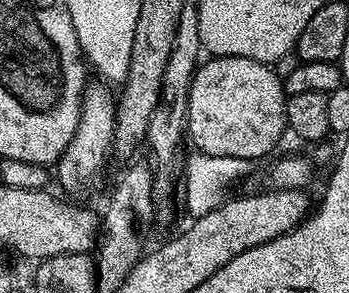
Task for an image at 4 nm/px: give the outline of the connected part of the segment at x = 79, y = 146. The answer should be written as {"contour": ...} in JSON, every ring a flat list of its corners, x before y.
{"contour":[[90,83,86,87,85,95,81,98,81,117,79,126,75,132,75,138,67,146,67,150,55,165,55,180,61,183,61,188,65,192,70,192,70,197,81,198,88,192,93,192,101,184,101,179,105,176,105,163,113,152,113,131,117,125,117,105,113,97,109,94,104,83]]}

